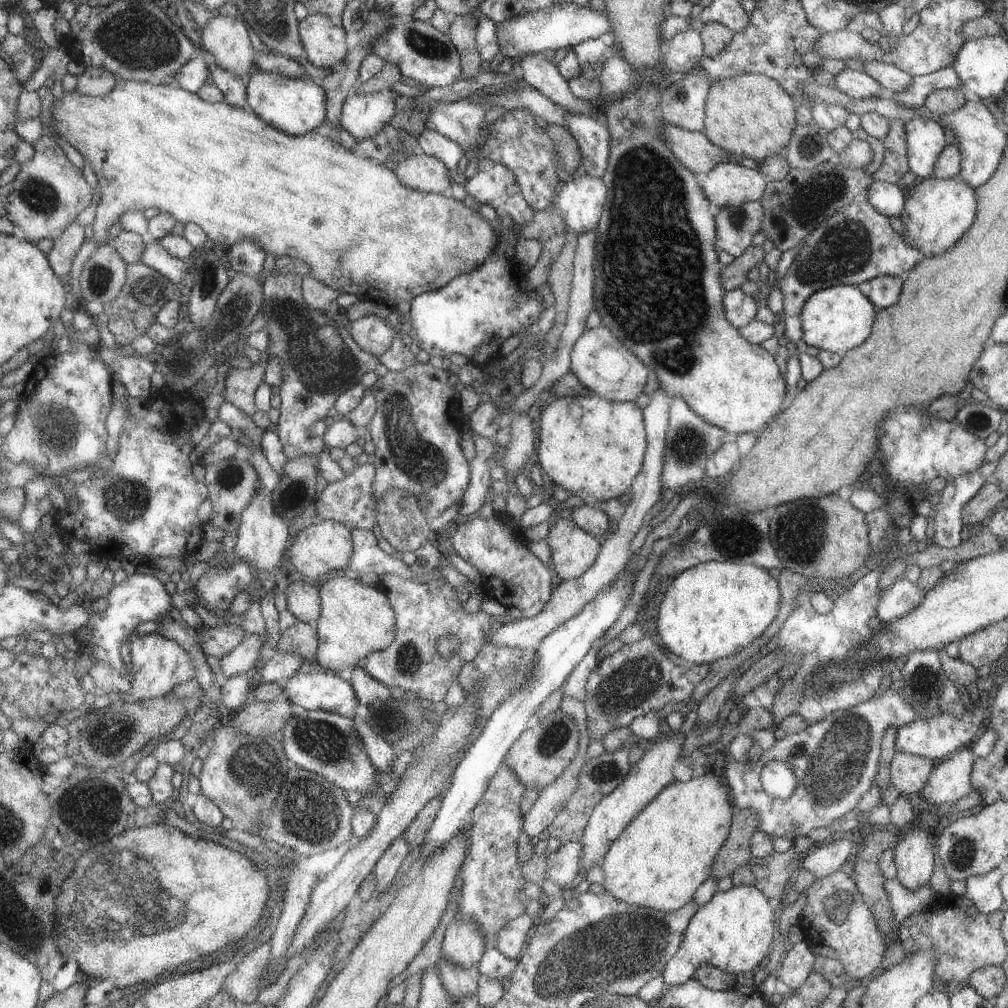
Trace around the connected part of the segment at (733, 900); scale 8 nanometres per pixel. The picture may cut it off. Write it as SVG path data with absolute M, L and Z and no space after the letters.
M733 886L727 892L716 892L689 921L680 948L661 973L664 983L669 987L682 985L704 964L732 975L746 974L766 964L776 942L774 907L764 894L750 886Z

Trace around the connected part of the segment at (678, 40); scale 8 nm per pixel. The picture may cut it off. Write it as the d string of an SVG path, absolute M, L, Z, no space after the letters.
M689 29L684 33L676 34L673 38L664 40L661 49L663 62L668 71L681 75L691 70L696 70L698 62L705 56L704 44L699 32L696 29Z

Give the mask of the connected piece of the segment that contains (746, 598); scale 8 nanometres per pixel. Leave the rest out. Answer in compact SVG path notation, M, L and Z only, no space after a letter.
M709 561L678 574L658 608L659 642L682 660L710 665L753 644L776 619L781 593L776 578L755 566Z

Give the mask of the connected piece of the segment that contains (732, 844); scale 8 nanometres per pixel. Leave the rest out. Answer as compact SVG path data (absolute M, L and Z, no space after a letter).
M734 811L728 837L720 848L710 872L714 884L718 884L726 877L731 877L751 858L749 841L752 834L758 831L757 829L758 822L754 812Z

